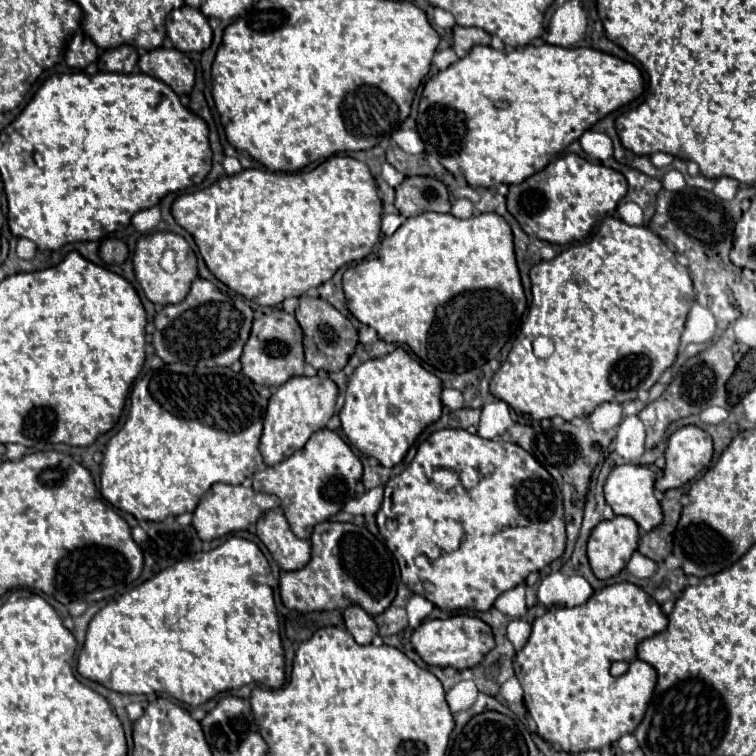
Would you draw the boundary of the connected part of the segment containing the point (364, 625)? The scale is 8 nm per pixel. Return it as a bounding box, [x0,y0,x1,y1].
[344,606,378,644]

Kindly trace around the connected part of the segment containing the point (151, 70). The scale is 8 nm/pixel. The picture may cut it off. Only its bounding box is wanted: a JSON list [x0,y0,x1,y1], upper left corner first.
[138,48,194,96]

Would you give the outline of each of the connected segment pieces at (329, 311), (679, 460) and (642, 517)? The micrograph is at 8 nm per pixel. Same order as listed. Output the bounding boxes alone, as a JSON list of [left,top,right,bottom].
[[296,296,358,372],[656,426,712,492],[604,464,662,532]]

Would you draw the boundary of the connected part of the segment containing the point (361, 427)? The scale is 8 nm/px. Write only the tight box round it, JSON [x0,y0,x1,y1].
[340,348,442,466]

